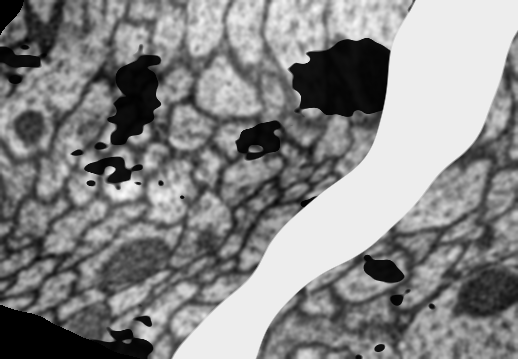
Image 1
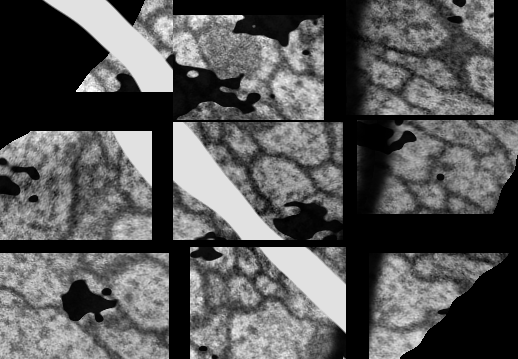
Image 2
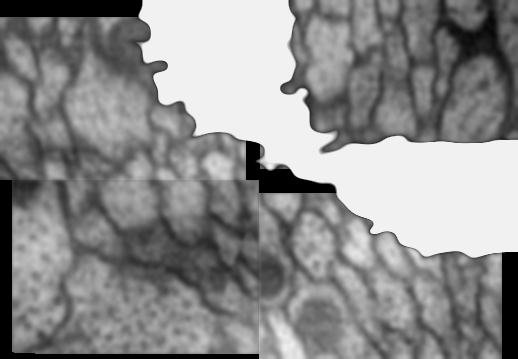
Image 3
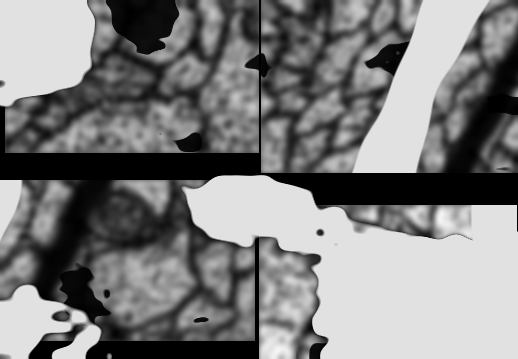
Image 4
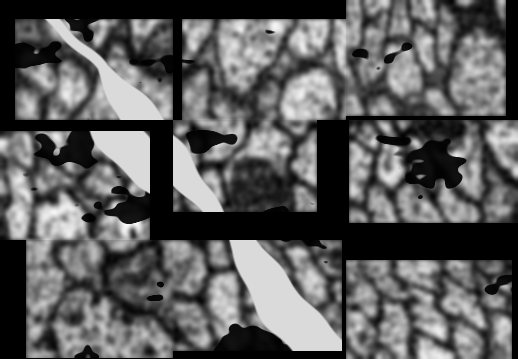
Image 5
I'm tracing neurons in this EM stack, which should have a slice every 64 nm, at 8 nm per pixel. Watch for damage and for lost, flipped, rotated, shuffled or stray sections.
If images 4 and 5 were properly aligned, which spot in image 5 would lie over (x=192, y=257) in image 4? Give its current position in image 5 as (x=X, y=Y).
(x=89, y=98)

